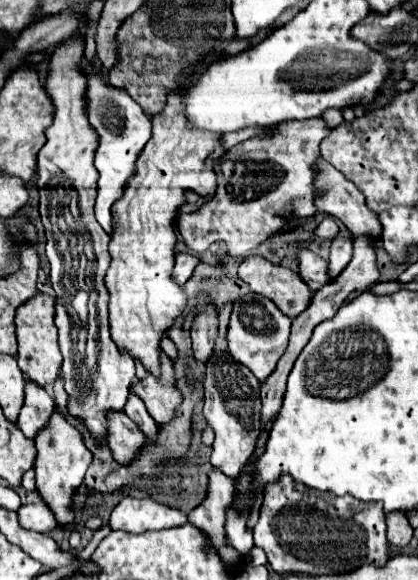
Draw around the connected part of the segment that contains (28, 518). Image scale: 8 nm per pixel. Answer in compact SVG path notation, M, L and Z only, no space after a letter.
M45 503L23 505L19 509L19 523L25 529L31 529L31 531L37 531L37 533L51 533L57 527L57 519Z

